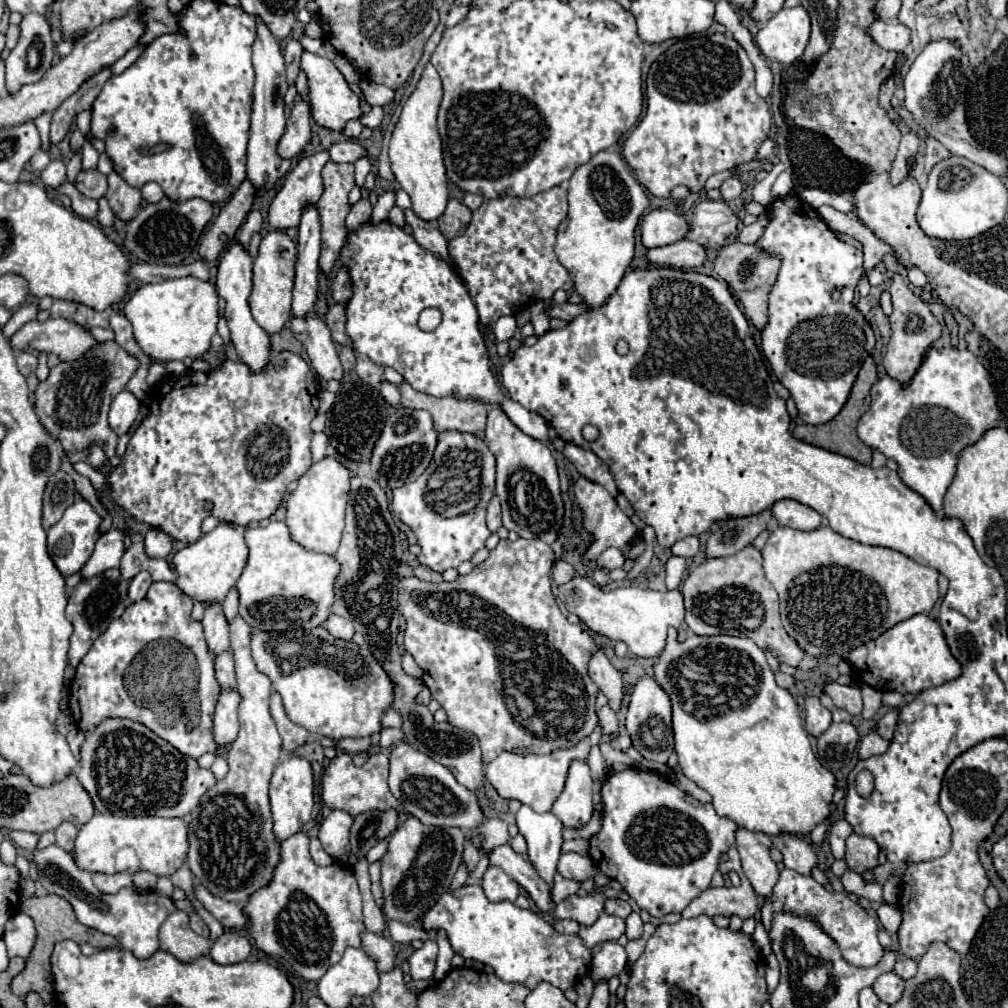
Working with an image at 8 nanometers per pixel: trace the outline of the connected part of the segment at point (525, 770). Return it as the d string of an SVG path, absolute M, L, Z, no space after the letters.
M584 738L574 748L554 750L544 756L538 756L538 754L520 756L520 754L504 752L486 766L486 778L492 782L492 786L498 790L502 798L520 800L522 804L534 808L536 812L550 812L554 806L554 800L558 800L566 784L566 772L570 770L570 760L588 760L588 754L590 754L588 738Z

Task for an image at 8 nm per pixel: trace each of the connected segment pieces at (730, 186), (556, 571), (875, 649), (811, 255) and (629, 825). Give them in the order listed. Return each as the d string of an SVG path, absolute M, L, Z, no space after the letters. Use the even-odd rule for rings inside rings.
M730 178L726 180L722 186L720 186L720 192L722 192L722 198L728 202L728 200L734 200L742 194L742 184L738 178Z
M558 560L558 562L554 564L554 568L552 568L552 576L554 576L554 582L556 582L558 586L562 586L562 584L566 584L566 582L570 582L570 580L574 578L574 568L572 568L568 562Z
M916 614L898 622L876 640L868 640L866 644L850 650L846 660L852 664L858 682L864 682L882 692L896 690L902 696L918 694L932 686L942 686L960 674L960 664L952 658L940 624L926 614Z
M798 196L774 198L774 200L770 202L770 212L768 212L768 214L770 214L770 222L768 222L764 234L758 238L756 246L762 250L764 256L774 256L774 258L778 258L782 264L780 264L778 278L776 278L776 282L772 284L772 290L770 290L770 296L768 296L768 324L766 324L764 330L762 330L762 352L764 352L764 356L768 358L768 362L770 362L770 366L772 366L776 378L784 384L784 388L790 390L790 394L792 394L792 398L794 398L794 402L796 402L796 406L798 406L798 416L800 416L806 424L812 424L812 426L826 424L826 422L830 422L830 420L844 408L844 404L846 404L846 400L848 400L848 396L850 396L850 388L854 386L854 380L858 378L858 372L860 372L860 368L862 368L862 362L874 352L874 344L876 344L874 330L872 330L870 322L868 322L868 320L864 318L864 314L854 306L854 290L856 290L858 280L860 280L862 274L864 274L864 268L862 268L862 256L864 256L864 254L862 254L862 250L856 250L854 246L842 242L842 240L830 230L830 226L824 222L824 218L822 218L810 204L806 204L804 200L800 200ZM836 286L844 286L840 300L832 300L832 296L830 296Z
M630 768L610 774L602 786L602 804L604 822L600 832L590 840L590 858L606 876L622 884L640 910L646 910L656 918L682 912L690 900L698 898L706 888L710 888L710 880L720 866L720 856L736 846L734 832L738 826L732 820L720 818L712 804L696 802L688 792L654 772Z

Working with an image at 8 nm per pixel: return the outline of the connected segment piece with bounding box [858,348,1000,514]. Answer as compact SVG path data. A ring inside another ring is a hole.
M930 348L916 376L906 386L898 384L890 376L884 376L872 386L870 396L870 410L858 422L858 438L872 450L882 452L886 458L894 458L898 462L898 476L902 482L922 494L936 514L942 514L942 500L954 478L960 450L974 444L988 428L996 426L1000 418L988 370L968 350Z

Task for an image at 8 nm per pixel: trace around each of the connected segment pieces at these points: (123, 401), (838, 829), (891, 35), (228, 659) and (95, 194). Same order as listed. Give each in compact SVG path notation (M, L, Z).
M122 390L120 394L116 394L116 398L112 400L112 406L110 406L110 416L108 416L112 430L118 436L128 432L138 416L138 410L140 410L140 402L130 390Z
M838 820L838 822L832 826L832 830L830 830L830 836L828 836L830 848L832 848L832 854L834 854L838 860L844 858L844 840L846 840L850 834L854 834L854 828L850 828L850 824L848 824L846 820Z
M876 20L868 34L874 38L876 44L880 44L884 50L894 50L894 52L904 52L908 46L908 28L898 22L884 22Z
M222 652L216 656L216 680L222 688L236 688L236 676L234 676L234 660L230 652Z
M96 168L92 170L80 170L76 176L74 186L80 190L80 194L84 194L86 198L102 198L106 192L106 176L100 174Z

